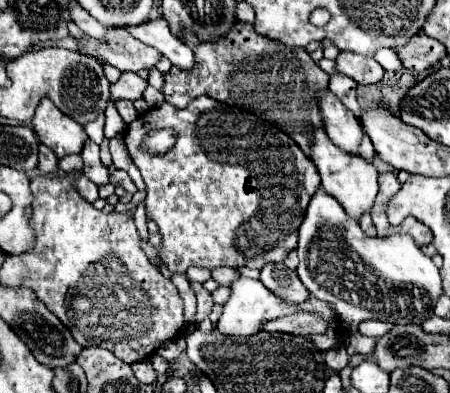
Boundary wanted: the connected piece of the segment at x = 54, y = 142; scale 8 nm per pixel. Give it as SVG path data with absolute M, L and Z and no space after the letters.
M50 98L40 100L32 124L38 140L44 146L52 148L58 158L64 158L68 154L80 154L84 142L88 140L84 128L66 114L62 114Z

